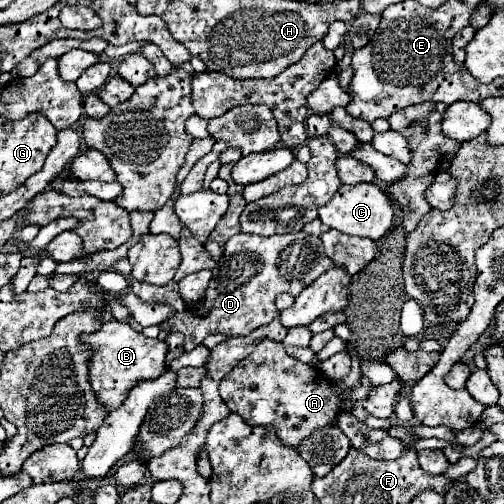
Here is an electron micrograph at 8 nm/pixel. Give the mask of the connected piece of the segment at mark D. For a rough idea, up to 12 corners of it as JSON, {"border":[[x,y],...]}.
{"border":[[237,234],[201,304],[177,282],[131,282],[177,316],[185,350],[245,336],[333,266],[319,236]]}

